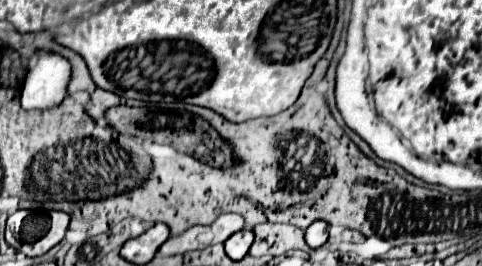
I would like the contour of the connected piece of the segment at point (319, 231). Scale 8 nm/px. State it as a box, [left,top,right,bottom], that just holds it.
[306,220,330,248]

